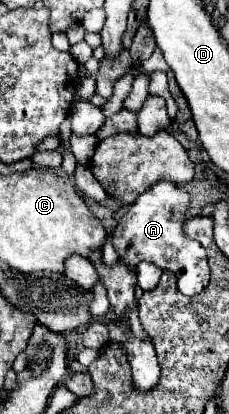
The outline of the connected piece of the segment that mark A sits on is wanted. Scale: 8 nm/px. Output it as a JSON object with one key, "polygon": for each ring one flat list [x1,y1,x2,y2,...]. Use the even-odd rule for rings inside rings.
{"polygon":[[158,182,150,190,138,196,138,200,128,208,128,212,120,218,118,226,110,234,110,240,120,256,130,268,136,268,138,262,148,260,164,270,172,270,178,274,178,290,186,296,196,296,206,288,210,270,206,262,206,252,200,242,182,234,182,216,188,208,190,196,186,188,174,186,172,182]]}

